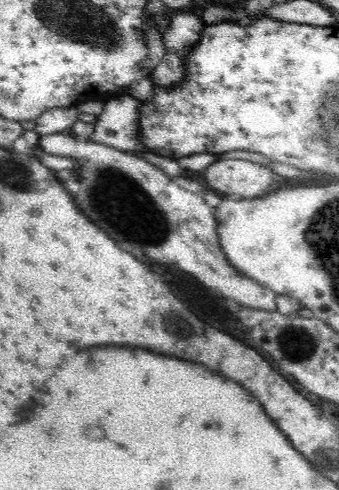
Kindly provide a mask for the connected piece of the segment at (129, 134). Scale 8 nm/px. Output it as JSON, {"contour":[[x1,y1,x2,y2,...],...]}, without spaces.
{"contour":[[127,93,106,100,101,114,96,115,93,132,87,140,117,150,149,152,138,137,139,105,140,100]]}

